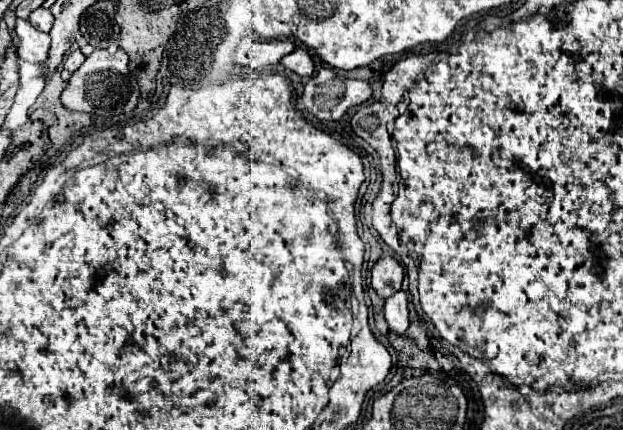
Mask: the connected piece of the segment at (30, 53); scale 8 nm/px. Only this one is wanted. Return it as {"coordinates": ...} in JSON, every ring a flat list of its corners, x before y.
{"coordinates":[[16,20,16,34,18,34,18,56,26,62,44,62,50,50,50,36,36,30,26,20]]}

